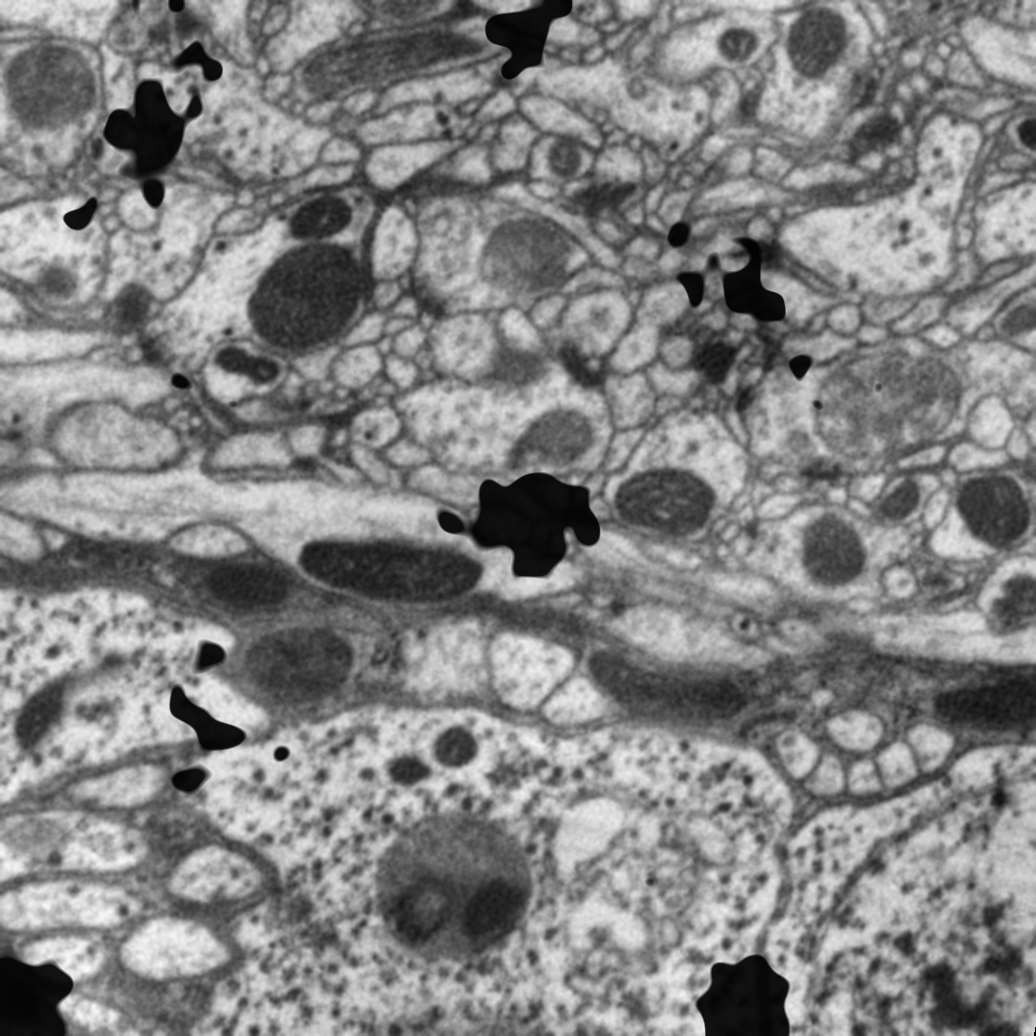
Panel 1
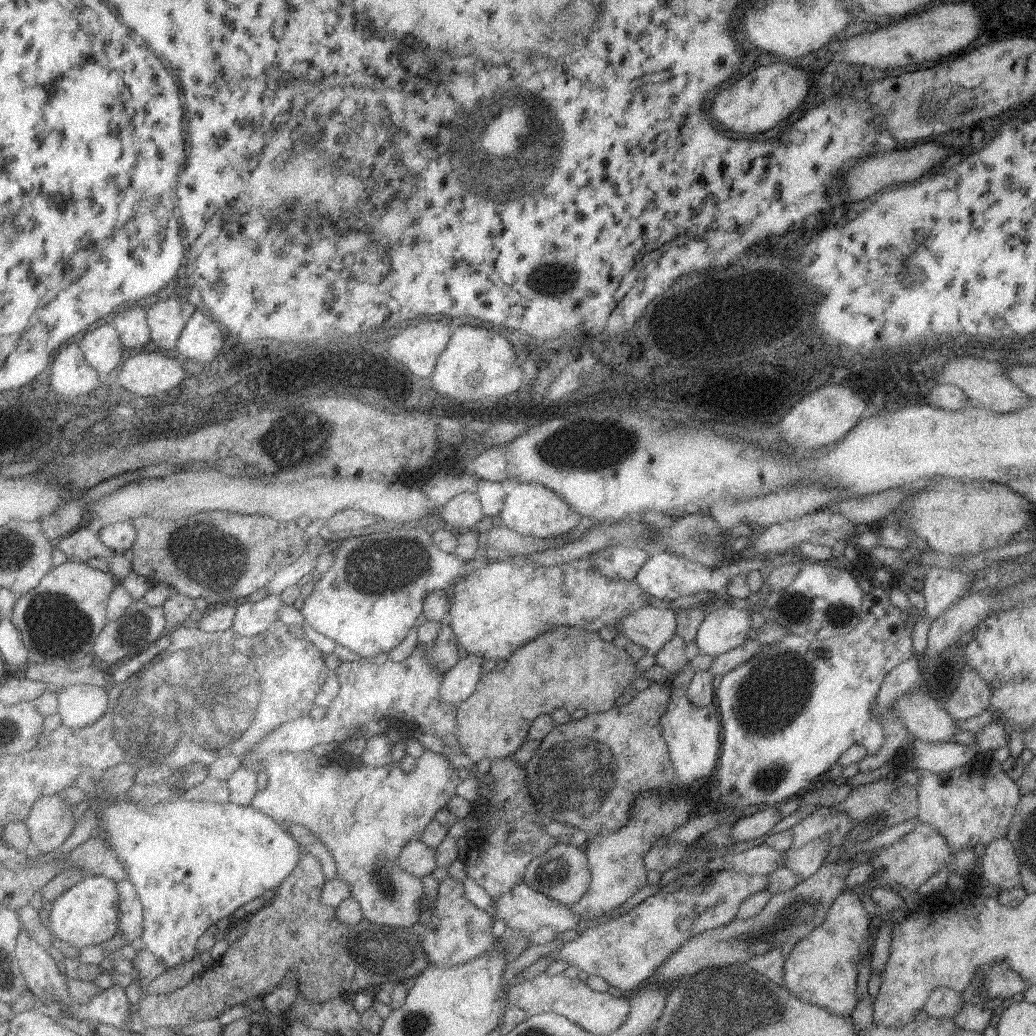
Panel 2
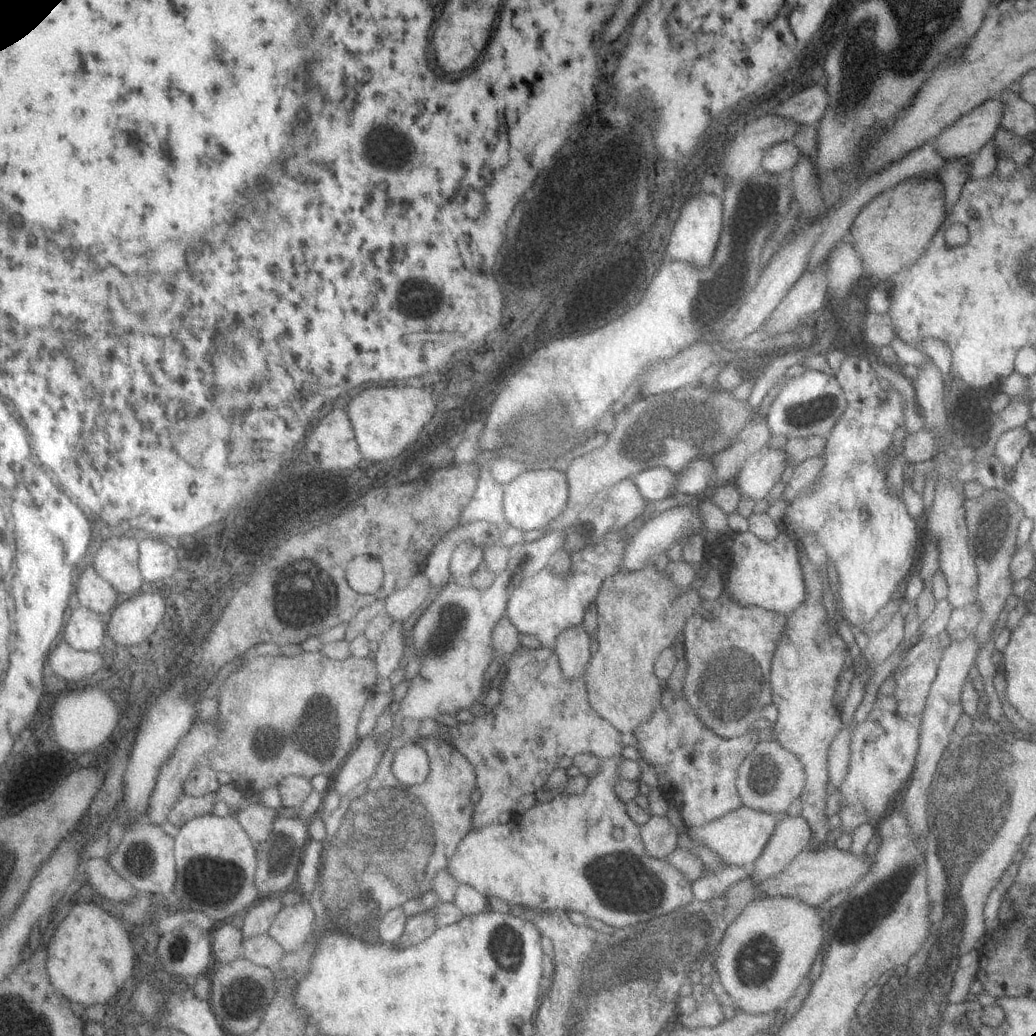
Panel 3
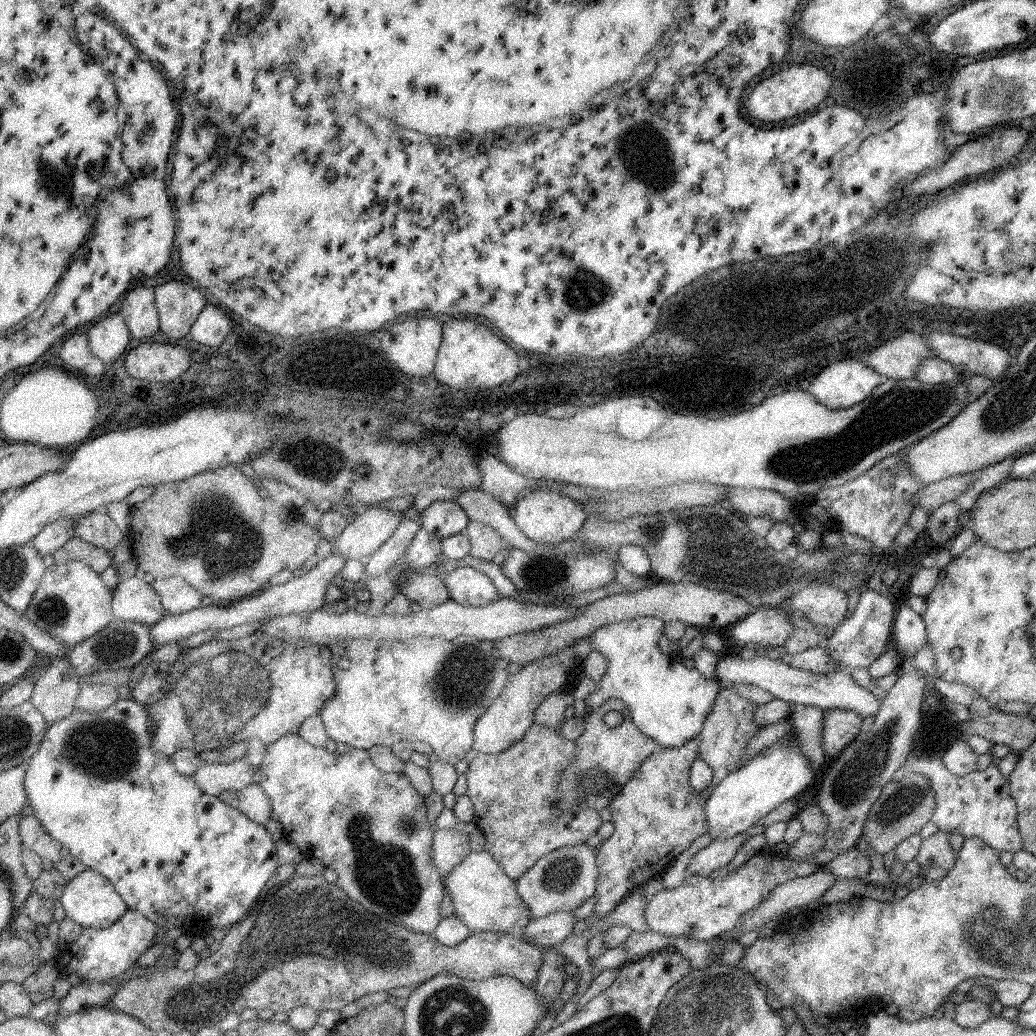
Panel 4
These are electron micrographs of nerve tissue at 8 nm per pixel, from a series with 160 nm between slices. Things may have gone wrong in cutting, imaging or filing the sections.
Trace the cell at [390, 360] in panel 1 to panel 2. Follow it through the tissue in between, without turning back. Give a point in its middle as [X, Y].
[650, 629]

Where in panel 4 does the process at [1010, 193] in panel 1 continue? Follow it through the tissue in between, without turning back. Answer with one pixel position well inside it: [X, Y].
[91, 901]

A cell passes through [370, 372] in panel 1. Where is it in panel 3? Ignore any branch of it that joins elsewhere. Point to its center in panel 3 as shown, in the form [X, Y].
[760, 474]

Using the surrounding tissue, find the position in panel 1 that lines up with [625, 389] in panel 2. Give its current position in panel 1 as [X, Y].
[387, 622]

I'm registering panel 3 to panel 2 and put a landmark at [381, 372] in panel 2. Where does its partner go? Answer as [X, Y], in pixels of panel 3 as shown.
[321, 485]

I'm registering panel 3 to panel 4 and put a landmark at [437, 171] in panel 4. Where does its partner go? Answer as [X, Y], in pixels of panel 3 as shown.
[243, 291]

